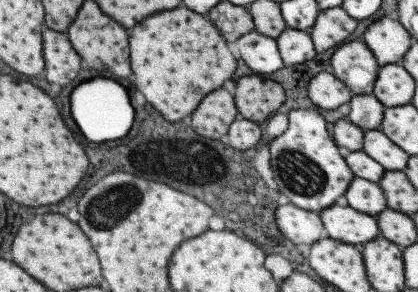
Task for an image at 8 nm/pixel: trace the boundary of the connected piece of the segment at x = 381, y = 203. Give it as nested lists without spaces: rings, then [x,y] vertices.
[[[353,177],[353,181],[349,183],[343,197],[351,209],[357,209],[361,213],[373,215],[373,213],[379,213],[385,209],[385,197],[383,197],[383,191],[379,189],[379,185],[371,183],[371,181],[363,181],[359,177]]]

